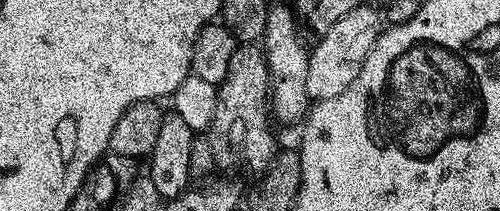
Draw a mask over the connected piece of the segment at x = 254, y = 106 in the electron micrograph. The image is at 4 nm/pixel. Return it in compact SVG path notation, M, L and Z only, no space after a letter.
M238 45L237 51L231 56L231 64L227 67L227 76L216 87L217 99L215 112L207 129L207 141L213 153L213 165L218 171L238 170L241 174L260 176L273 165L279 147L269 142L273 138L271 123L271 110L267 105L269 101L269 69L265 64L265 56L260 45Z

